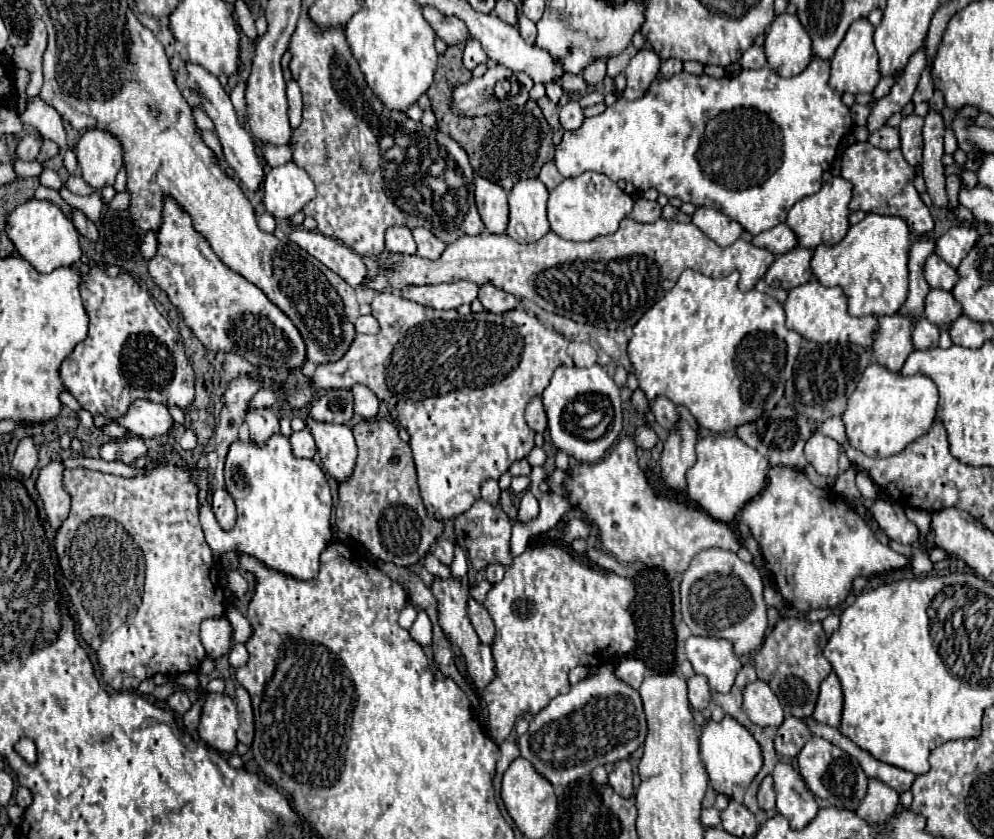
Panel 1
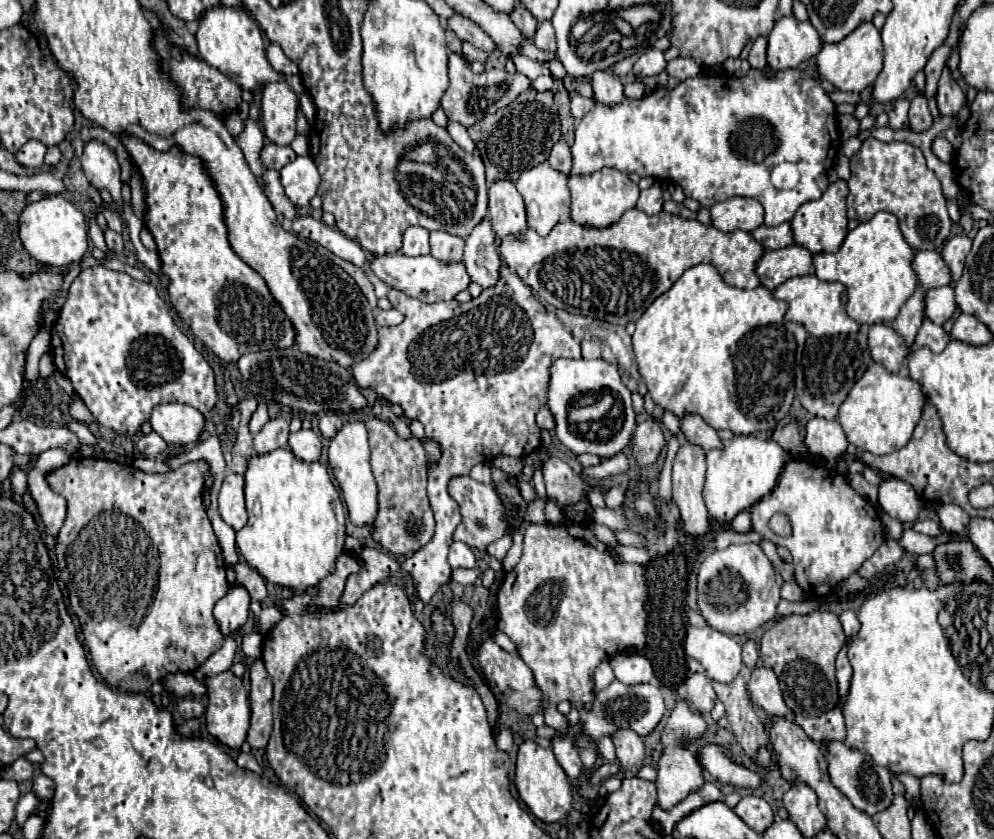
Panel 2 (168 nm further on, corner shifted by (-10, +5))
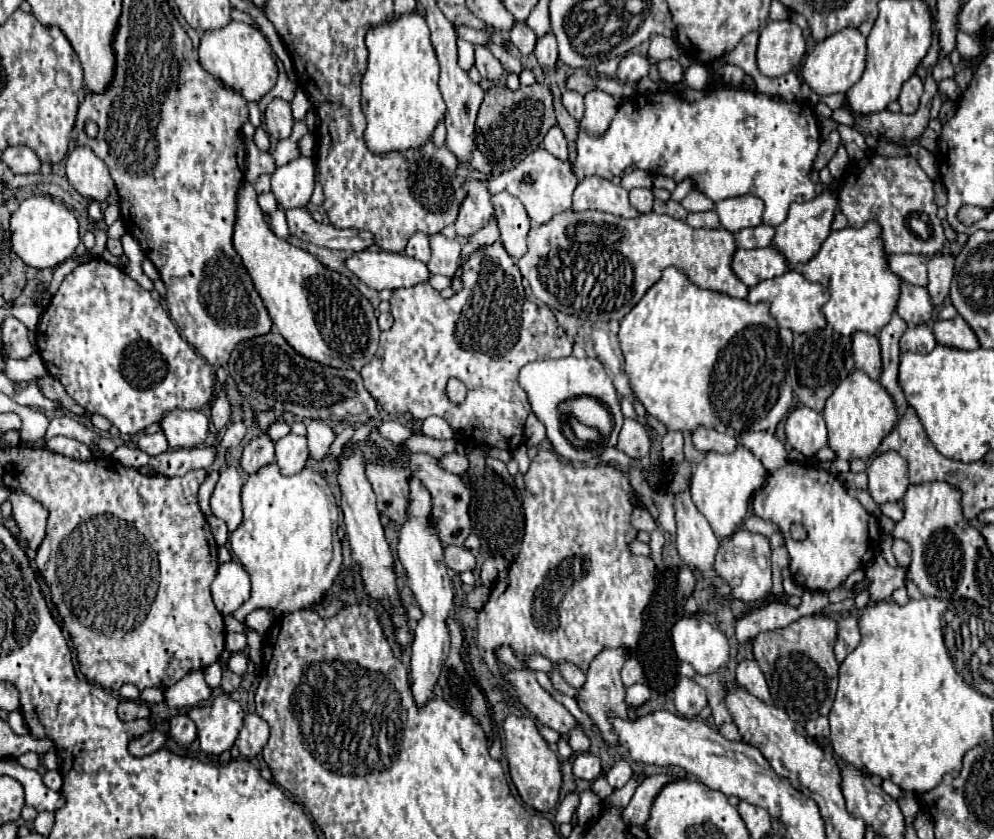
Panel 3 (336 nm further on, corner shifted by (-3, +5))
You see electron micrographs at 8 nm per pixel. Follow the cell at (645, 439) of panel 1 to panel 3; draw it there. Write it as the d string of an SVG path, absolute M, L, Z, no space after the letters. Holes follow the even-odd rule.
M625 420L621 432L619 432L619 442L617 442L617 448L621 452L625 452L627 456L633 456L633 458L643 458L649 454L649 436L647 436L647 430L637 422L637 420Z

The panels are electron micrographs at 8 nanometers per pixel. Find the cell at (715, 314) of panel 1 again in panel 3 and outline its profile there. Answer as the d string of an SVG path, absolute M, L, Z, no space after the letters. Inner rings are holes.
M665 268L663 276L659 278L659 282L655 282L645 296L631 308L631 312L621 320L621 328L619 328L619 344L621 344L621 352L625 358L625 372L629 376L631 388L633 388L633 396L645 406L645 410L655 416L657 420L661 420L667 430L681 430L681 432L695 432L699 426L729 434L729 436L741 436L745 432L761 432L779 424L779 420L789 412L791 402L793 402L793 350L791 350L791 342L793 342L793 332L781 332L777 322L771 318L769 314L769 304L759 302L759 304L749 304L747 300L737 300L737 298L729 298L725 294L713 292L713 290L703 290L699 286L695 286L693 282L687 280L687 276L683 272L679 272L677 268Z

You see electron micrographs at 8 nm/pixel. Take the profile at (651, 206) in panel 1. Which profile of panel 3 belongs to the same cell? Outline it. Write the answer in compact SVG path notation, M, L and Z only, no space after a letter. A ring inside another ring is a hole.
M633 188L633 190L629 190L629 202L633 208L637 208L643 214L651 212L653 192L649 188Z

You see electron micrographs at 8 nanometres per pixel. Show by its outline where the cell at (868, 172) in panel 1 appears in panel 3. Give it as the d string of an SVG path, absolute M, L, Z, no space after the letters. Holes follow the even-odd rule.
M871 156L865 164L859 162L845 172L845 184L839 192L839 210L847 216L851 228L863 228L867 222L877 222L881 226L883 250L887 256L935 256L945 244L945 234L933 198L933 182L915 158Z

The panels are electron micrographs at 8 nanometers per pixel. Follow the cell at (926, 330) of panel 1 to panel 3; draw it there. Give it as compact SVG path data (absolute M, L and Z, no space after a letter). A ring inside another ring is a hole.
M913 326L907 328L905 334L899 340L901 352L917 352L917 354L929 354L937 346L935 336L929 326Z

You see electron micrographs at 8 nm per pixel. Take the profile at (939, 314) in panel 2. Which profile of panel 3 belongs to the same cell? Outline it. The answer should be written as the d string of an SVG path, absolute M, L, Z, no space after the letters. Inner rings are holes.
M901 282L901 294L899 294L899 316L907 322L907 324L927 324L931 320L933 314L933 304L929 300L929 292L925 292L925 288L921 286L913 286L913 284L905 284Z

